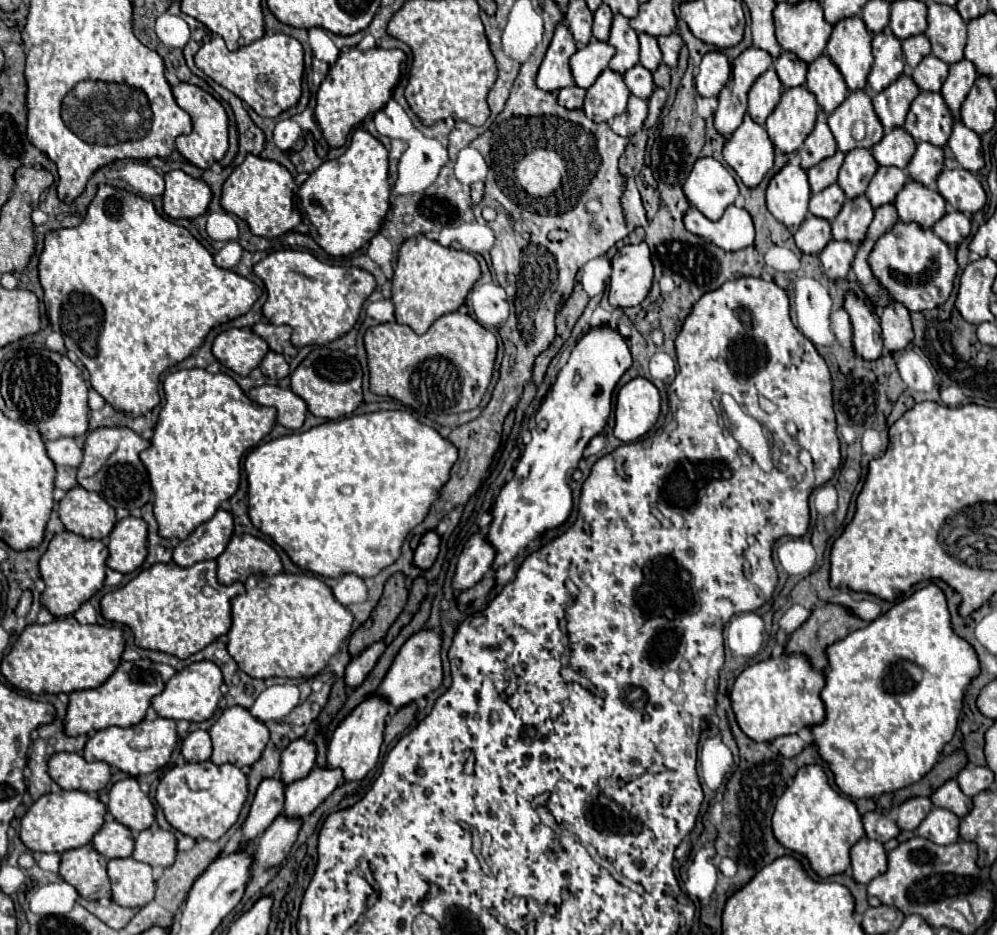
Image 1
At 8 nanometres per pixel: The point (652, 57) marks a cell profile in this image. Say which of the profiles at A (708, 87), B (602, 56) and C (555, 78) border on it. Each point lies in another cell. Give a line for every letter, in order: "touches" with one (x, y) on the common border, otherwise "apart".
A: apart
B: apart
C: apart

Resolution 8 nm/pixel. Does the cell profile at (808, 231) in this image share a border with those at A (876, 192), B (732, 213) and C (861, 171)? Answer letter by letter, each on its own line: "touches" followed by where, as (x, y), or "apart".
A: apart
B: apart
C: apart

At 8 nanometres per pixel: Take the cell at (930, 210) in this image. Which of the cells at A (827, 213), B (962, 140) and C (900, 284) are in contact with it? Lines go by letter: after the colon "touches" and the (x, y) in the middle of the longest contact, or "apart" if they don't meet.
A: apart
B: apart
C: touches (915, 225)

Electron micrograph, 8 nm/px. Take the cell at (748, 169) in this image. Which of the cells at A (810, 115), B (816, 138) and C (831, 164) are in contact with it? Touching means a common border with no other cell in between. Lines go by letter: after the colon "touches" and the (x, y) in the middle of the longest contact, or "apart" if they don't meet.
A: touches (769, 138)
B: apart
C: apart

